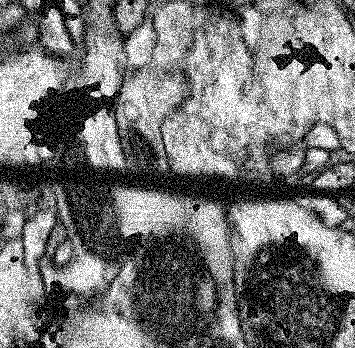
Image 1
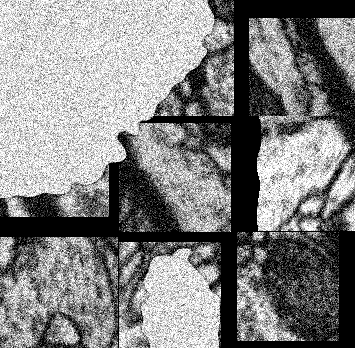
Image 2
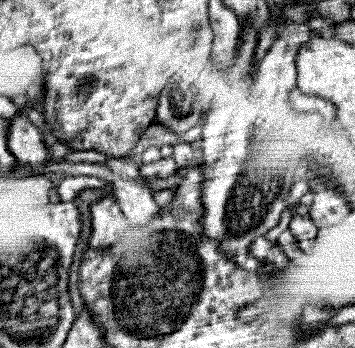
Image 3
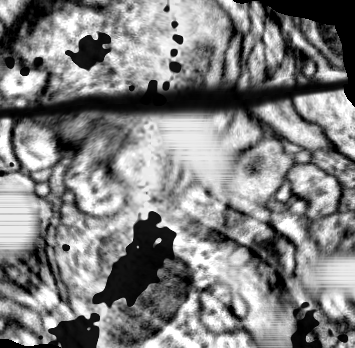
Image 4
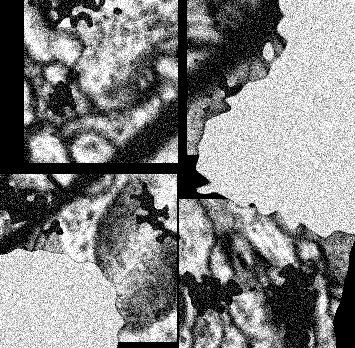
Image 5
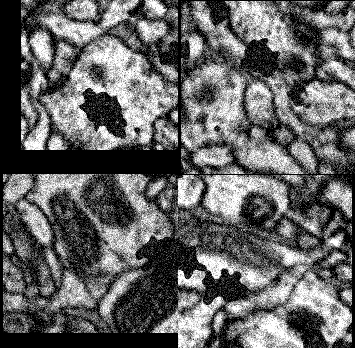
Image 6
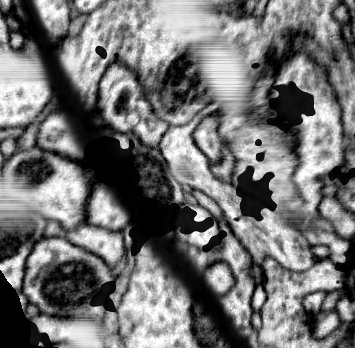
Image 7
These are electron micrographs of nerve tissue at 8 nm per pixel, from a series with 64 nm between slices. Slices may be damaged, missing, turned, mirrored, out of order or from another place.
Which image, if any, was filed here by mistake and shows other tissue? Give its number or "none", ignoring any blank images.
6

